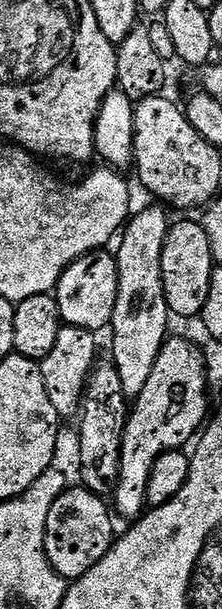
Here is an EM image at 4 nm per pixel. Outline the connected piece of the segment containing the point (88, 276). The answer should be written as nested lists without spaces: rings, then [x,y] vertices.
[[[96,250],[88,253],[74,263],[62,273],[61,279],[55,288],[55,298],[58,303],[59,314],[62,315],[64,324],[81,327],[94,333],[101,332],[103,328],[108,328],[111,324],[113,307],[117,301],[117,287],[119,286],[119,265],[118,258],[106,250]]]

